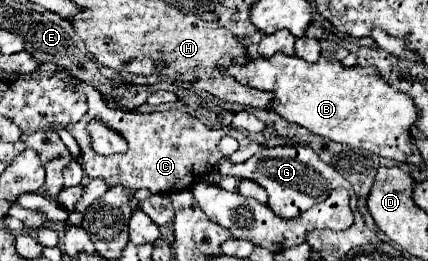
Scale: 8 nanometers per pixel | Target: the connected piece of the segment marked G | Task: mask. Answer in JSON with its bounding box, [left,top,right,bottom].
[216,146,350,218]

